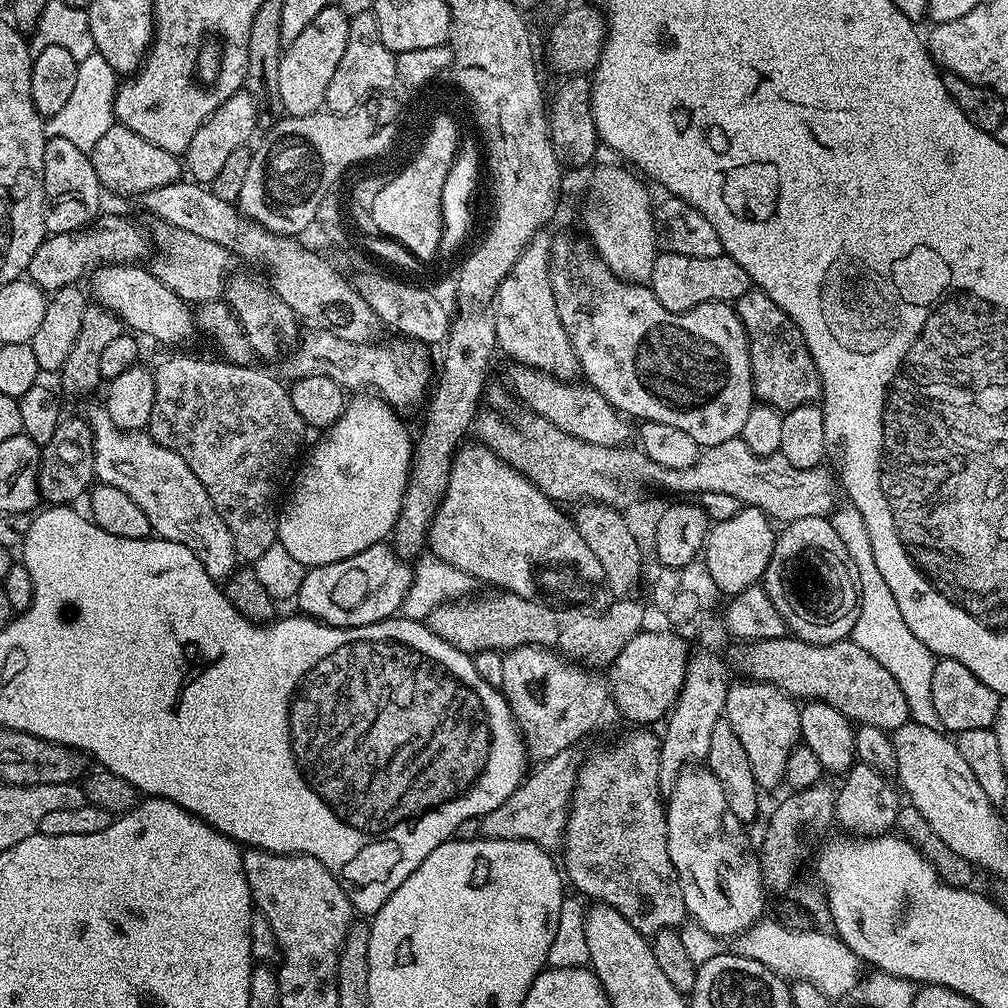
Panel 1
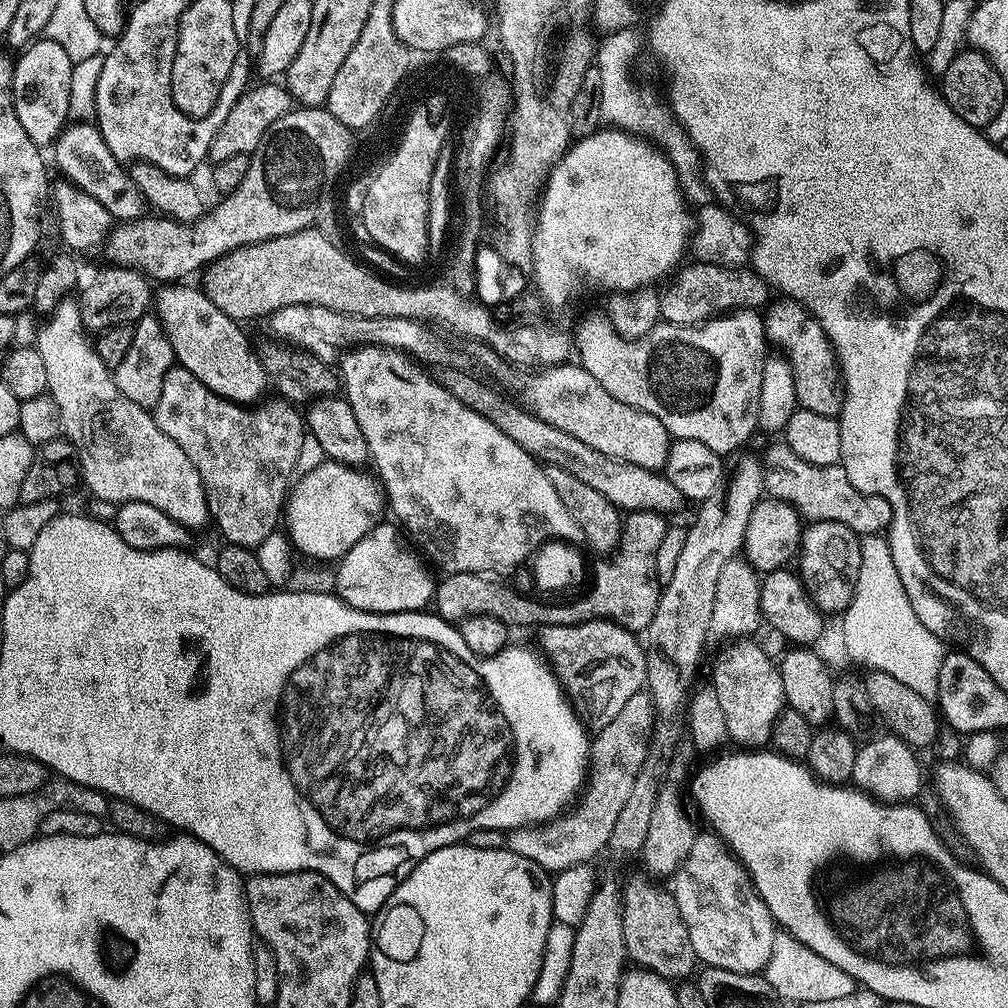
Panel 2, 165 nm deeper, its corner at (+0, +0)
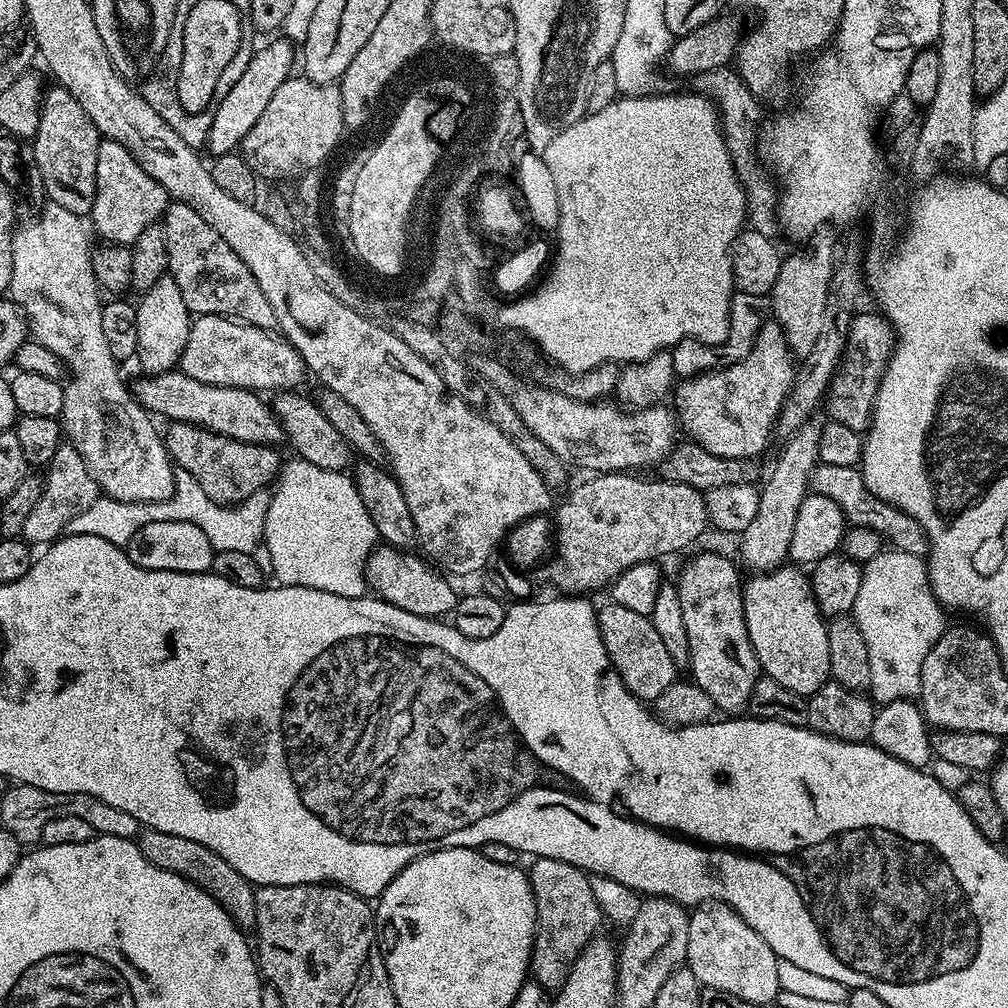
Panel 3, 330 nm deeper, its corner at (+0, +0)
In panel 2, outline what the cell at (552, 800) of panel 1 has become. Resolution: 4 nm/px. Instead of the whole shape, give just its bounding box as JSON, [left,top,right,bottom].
[506,690,656,874]

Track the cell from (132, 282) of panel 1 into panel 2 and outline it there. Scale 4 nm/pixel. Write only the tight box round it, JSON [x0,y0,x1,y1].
[154,286,270,405]

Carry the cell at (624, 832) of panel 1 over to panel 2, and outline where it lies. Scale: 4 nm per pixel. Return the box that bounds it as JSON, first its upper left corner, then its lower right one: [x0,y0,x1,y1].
[624,884,698,982]

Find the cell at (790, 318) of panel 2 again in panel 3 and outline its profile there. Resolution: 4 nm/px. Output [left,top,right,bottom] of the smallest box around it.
[826,311,896,434]

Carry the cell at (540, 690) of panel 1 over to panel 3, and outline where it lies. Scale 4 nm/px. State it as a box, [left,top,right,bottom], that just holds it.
[598,602,678,702]

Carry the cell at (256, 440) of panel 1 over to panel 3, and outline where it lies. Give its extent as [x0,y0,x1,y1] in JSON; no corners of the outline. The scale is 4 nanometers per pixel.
[163,422,282,504]

